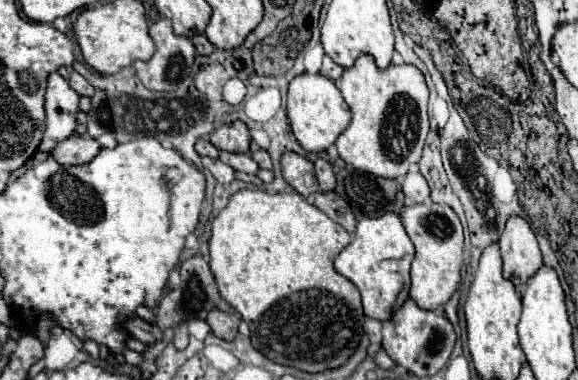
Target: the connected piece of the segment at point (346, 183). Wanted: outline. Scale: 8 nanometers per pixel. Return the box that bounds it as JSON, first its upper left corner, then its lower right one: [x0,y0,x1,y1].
[336,165,404,219]

